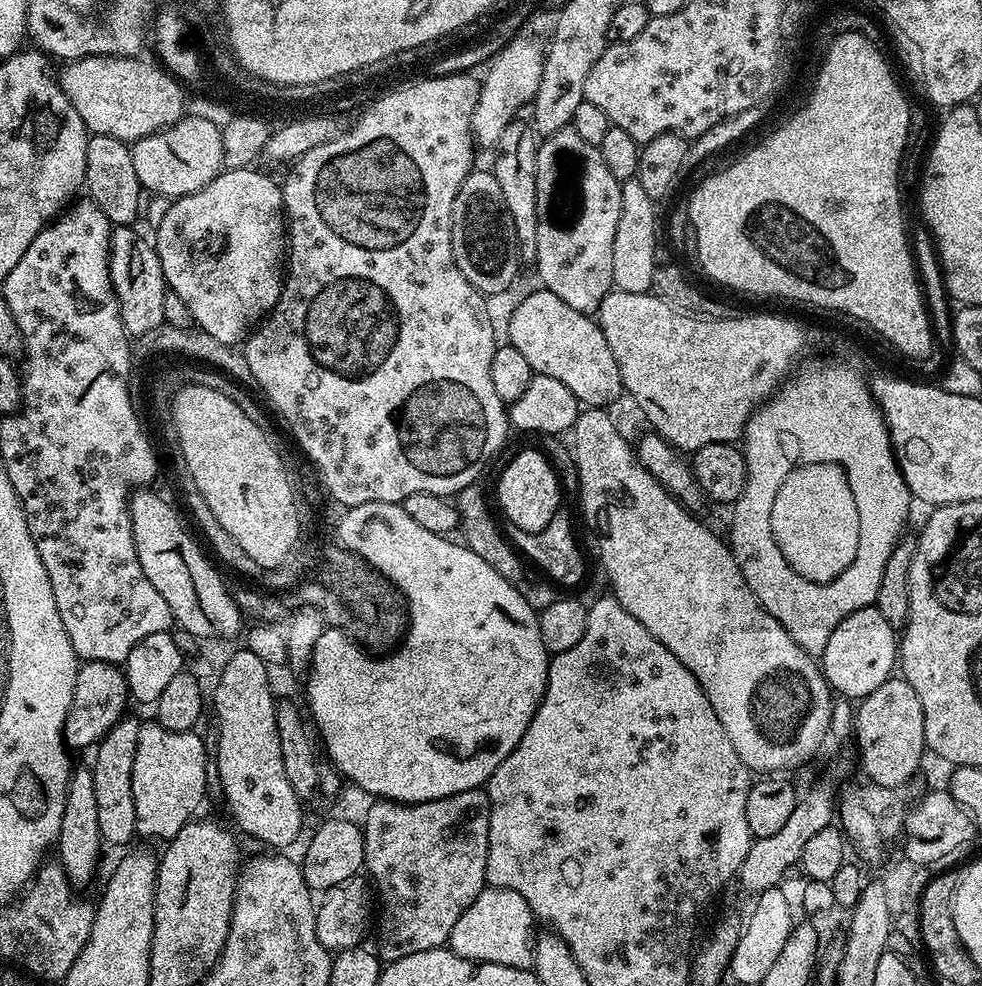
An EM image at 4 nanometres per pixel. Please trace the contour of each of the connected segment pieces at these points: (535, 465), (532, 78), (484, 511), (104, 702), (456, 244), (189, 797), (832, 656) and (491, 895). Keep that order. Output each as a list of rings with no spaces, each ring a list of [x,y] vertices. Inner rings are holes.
[[[535,448],[520,452],[500,472],[500,481],[496,484],[494,500],[500,503],[504,516],[511,527],[527,532],[541,532],[554,518],[554,514],[562,506],[562,487],[560,479],[552,467],[551,461],[544,453]]]
[[[516,36],[509,40],[487,65],[485,80],[482,80],[478,102],[471,115],[473,141],[480,147],[493,149],[500,141],[503,130],[517,117],[518,109],[524,109],[535,100],[538,86],[541,85],[544,69],[545,47],[541,44],[528,44],[526,37]]]
[[[480,482],[471,484],[455,493],[454,496],[454,503],[460,515],[458,532],[459,535],[464,535],[462,537],[463,543],[470,550],[474,550],[474,554],[478,554],[478,558],[482,558],[482,562],[490,562],[490,566],[494,566],[494,570],[498,570],[498,574],[502,574],[502,578],[506,578],[506,582],[514,585],[522,594],[522,598],[526,598],[526,602],[530,602],[532,608],[541,610],[550,606],[557,600],[557,589],[548,582],[535,584],[534,581],[528,580],[527,574],[524,573],[525,561],[522,559],[521,553],[510,543],[502,528],[500,532],[499,526],[496,525],[496,520],[492,517],[491,510],[488,509],[488,500],[490,504],[489,493],[488,496],[484,493],[482,485],[483,483]]]
[[[85,660],[76,669],[74,698],[70,702],[68,717],[64,723],[64,743],[69,749],[88,748],[100,743],[100,739],[124,719],[129,711],[130,693],[128,679],[115,664]]]
[[[473,170],[458,190],[452,211],[452,249],[458,270],[466,274],[479,292],[506,291],[516,284],[516,271],[522,265],[522,257],[516,244],[514,218],[510,218],[510,210],[506,210],[502,186],[498,186],[498,178],[491,171]]]
[[[155,722],[141,723],[138,750],[134,754],[134,810],[136,830],[141,837],[167,842],[173,840],[197,815],[208,788],[210,752],[204,749],[195,731],[166,730]]]
[[[876,607],[863,608],[847,616],[836,627],[824,647],[822,671],[833,693],[852,702],[870,695],[882,682],[893,679],[898,664],[898,632]]]
[[[488,886],[478,894],[478,898],[474,898],[474,902],[470,902],[462,918],[454,922],[447,947],[463,960],[474,960],[478,964],[531,969],[536,962],[532,924],[532,907],[526,898],[522,898],[522,894],[509,888]]]

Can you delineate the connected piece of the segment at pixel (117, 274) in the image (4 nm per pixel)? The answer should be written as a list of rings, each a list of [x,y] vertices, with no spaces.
[[[113,227],[108,251],[110,278],[118,298],[120,317],[129,337],[139,338],[164,325],[163,307],[169,290],[155,247],[135,232],[135,227]]]

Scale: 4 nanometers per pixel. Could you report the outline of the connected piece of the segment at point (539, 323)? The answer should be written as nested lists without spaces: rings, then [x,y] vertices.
[[[547,290],[532,292],[521,299],[520,305],[514,311],[510,320],[507,343],[513,344],[530,362],[533,373],[538,376],[558,378],[566,390],[576,395],[581,405],[589,408],[604,408],[614,402],[624,392],[624,383],[618,370],[618,362],[614,362],[614,354],[604,337],[599,323],[591,315],[574,310],[574,306],[566,306],[558,294]]]

